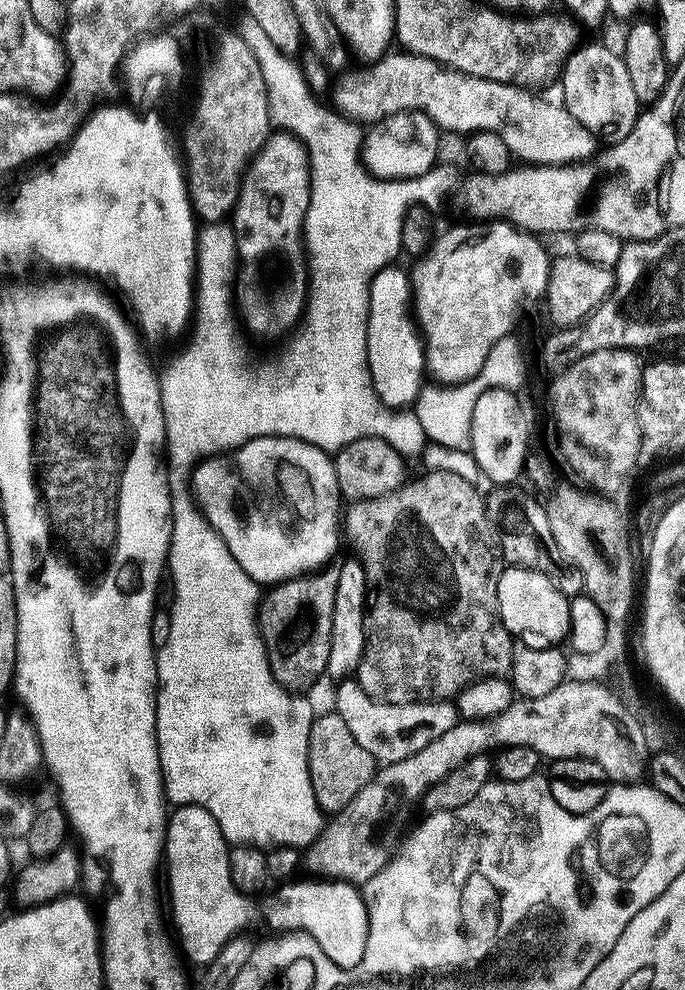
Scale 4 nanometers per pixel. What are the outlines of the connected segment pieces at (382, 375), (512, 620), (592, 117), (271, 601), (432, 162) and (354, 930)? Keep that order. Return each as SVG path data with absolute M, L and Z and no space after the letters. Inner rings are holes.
M386 267L372 279L366 350L368 373L372 378L376 398L384 396L384 400L388 400L388 407L407 409L415 405L425 383L426 361L424 342L410 311L410 305L413 303L410 276L407 271L404 273L396 267Z
M508 566L496 578L495 611L504 629L513 637L520 638L529 632L537 636L537 641L548 646L559 645L569 635L569 601L552 585L548 576L543 576L540 570Z
M584 44L571 52L564 61L558 85L564 91L562 106L581 129L605 140L608 146L622 142L634 130L642 105L634 94L634 85L619 51L611 52L604 44Z
M324 566L314 572L295 576L267 589L258 605L258 629L268 653L270 670L276 681L293 694L307 693L307 688L328 670L330 634L334 626L334 594L338 590L339 567Z
M399 112L367 129L362 140L362 163L381 180L415 180L437 167L441 129L424 112Z
M312 878L312 888L320 888L320 892L308 892L308 912L304 912L304 916L296 916L296 930L311 937L322 950L324 957L337 968L347 970L358 966L358 962L362 962L368 937L368 907L364 904L361 889L355 884L327 878Z

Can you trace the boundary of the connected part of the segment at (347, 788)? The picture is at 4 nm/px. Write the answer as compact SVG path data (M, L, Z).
M328 710L325 716L317 715L312 721L308 735L308 769L312 779L312 789L321 809L328 814L339 814L345 806L362 790L371 784L378 771L378 761L350 734L346 722L335 711Z

